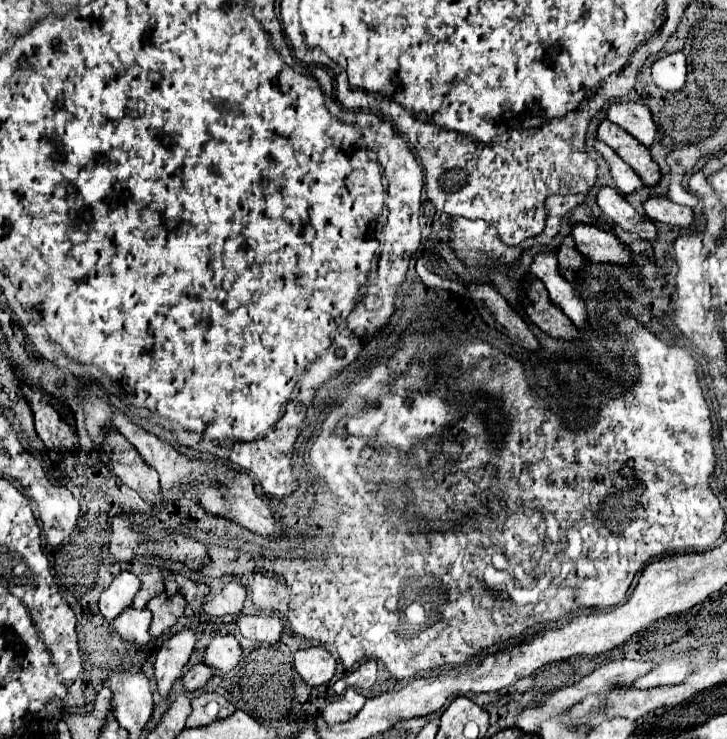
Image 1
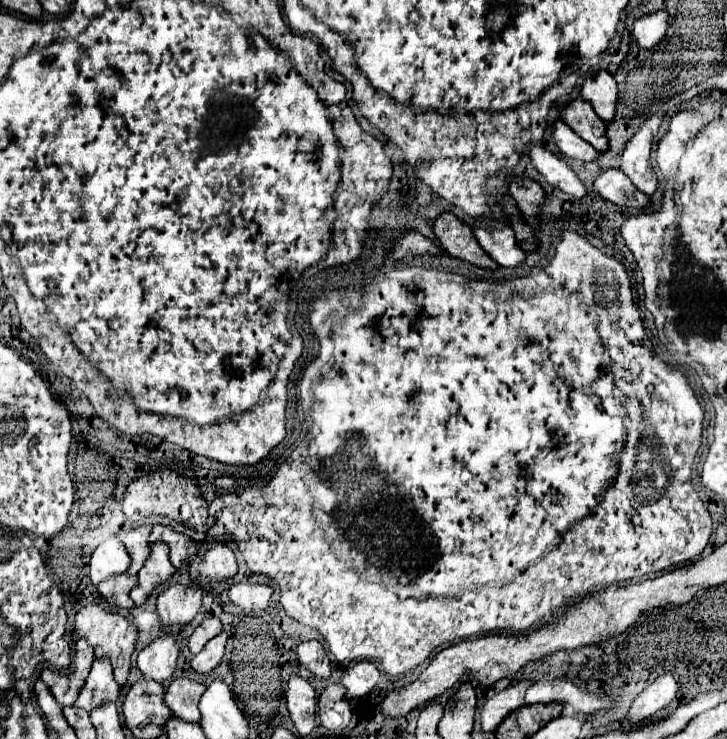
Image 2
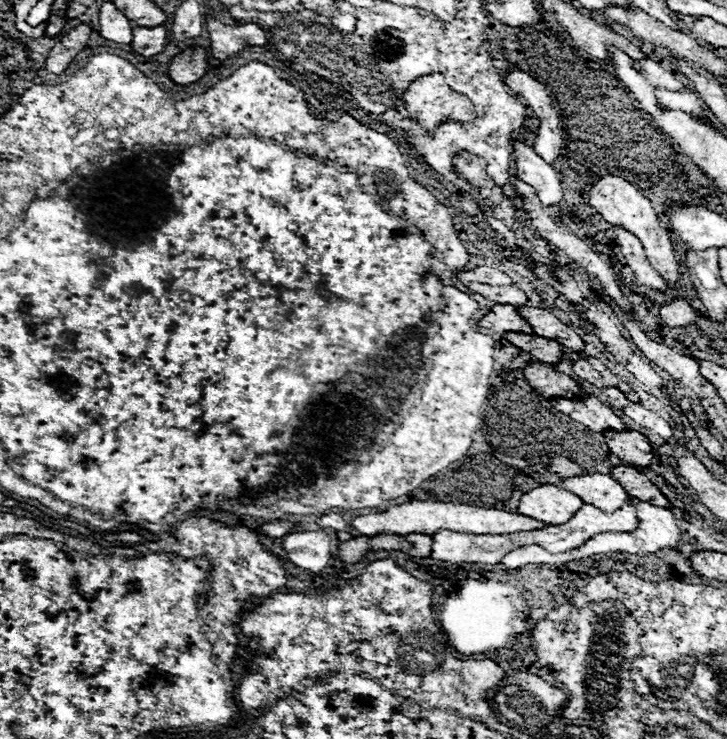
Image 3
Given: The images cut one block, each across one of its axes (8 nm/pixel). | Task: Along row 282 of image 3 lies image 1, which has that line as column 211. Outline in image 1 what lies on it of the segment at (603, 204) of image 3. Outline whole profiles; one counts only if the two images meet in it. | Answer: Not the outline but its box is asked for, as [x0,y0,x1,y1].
[182,664,214,692]

